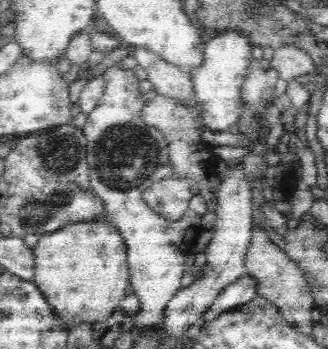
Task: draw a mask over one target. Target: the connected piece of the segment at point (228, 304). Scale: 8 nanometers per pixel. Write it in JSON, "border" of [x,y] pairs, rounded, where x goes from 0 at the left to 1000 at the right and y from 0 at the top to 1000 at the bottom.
{"border":[[[759,785],[741,788],[674,831],[662,857],[643,871],[640,888],[625,894],[619,905],[628,917],[655,911],[674,897],[716,888],[780,851],[787,851],[784,805]]]}

